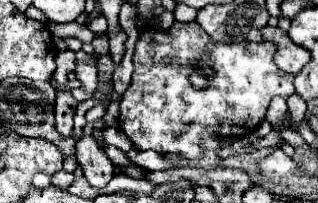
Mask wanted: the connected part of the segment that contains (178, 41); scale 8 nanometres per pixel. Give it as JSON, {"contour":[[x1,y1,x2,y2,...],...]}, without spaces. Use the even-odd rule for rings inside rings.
{"contour":[[176,22,176,24,174,24,170,30,166,30,166,32,146,28,146,30,142,30,142,34,140,34,140,38,138,38,138,42,136,42,136,50,134,50,134,58,132,58,132,62,134,62,132,86,126,90,126,94,124,94,124,98,122,98,122,104,120,104,120,128,126,132,126,136,132,140,132,144,134,144,138,150,156,150,156,152,160,154,160,146,162,146,162,154,180,152,184,158,200,158,200,150,202,150,202,146,200,146,200,132,202,132,202,130,210,130,210,132,216,134,216,136,242,136,242,134,246,134,248,130,252,130,252,128,256,128,256,126,260,124,260,120,266,116,266,108,268,108,268,104,270,104,270,100,272,100,274,96,284,96,284,98,288,98,290,94,294,94,294,76,282,72,282,70,274,64,274,60,272,60,274,52,276,52,276,46,272,46,272,42,258,42,258,44,252,44,252,42,242,42,242,44,216,44,216,42,208,40,208,34,204,34,204,30,200,30,200,26,196,26,196,22,190,22,190,24,178,24,178,22],[192,58,206,60,206,62,214,68,214,76,208,78,208,88,206,88,206,90,196,90,196,88,192,88,192,84,188,82,188,76,190,76,192,72,198,72,198,70,194,70,194,68,188,64],[180,128,186,128,186,132,184,132,180,138,176,138,174,132,180,130]]}

